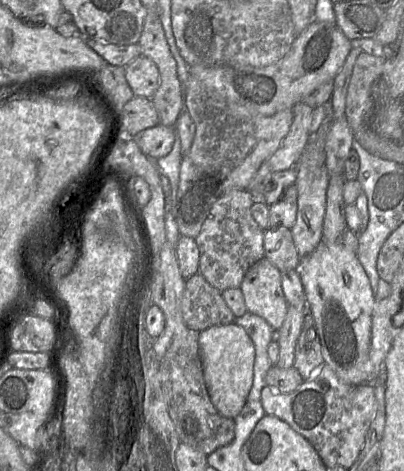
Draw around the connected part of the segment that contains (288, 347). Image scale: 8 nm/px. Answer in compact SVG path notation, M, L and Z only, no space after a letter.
M289 305L283 325L277 331L279 358L276 366L291 368L294 365L295 348L301 333L306 310Z

